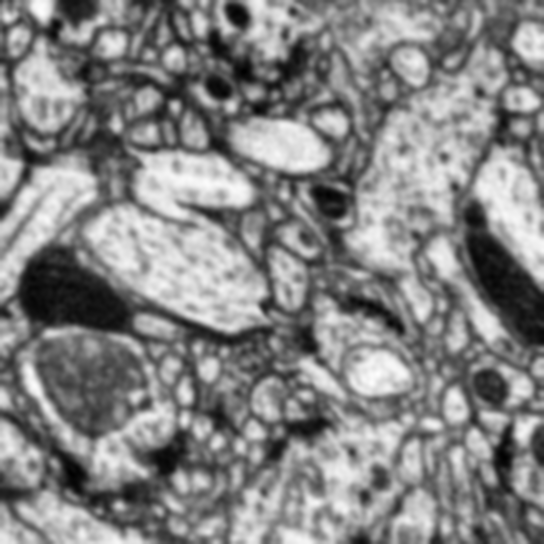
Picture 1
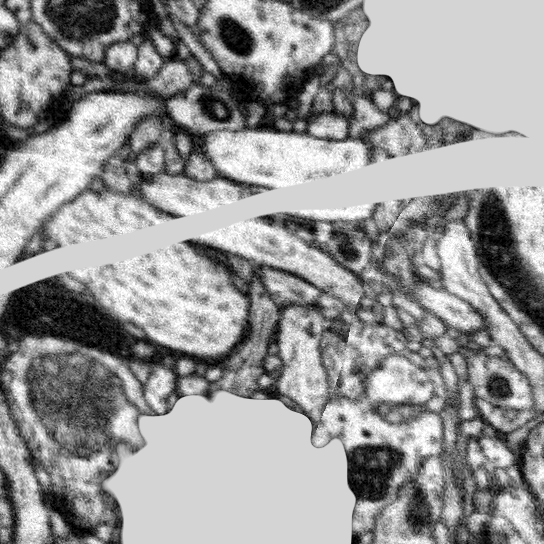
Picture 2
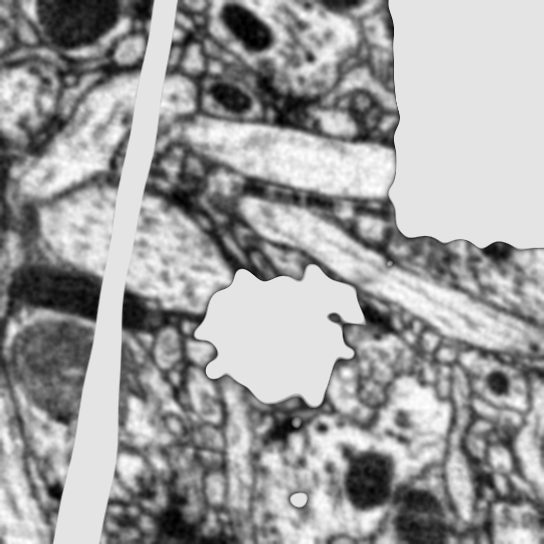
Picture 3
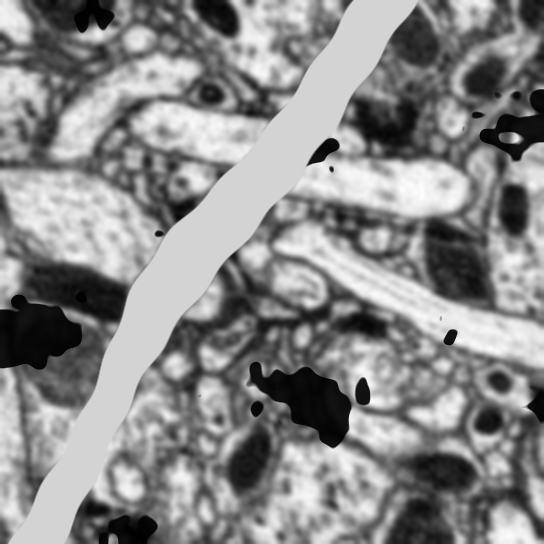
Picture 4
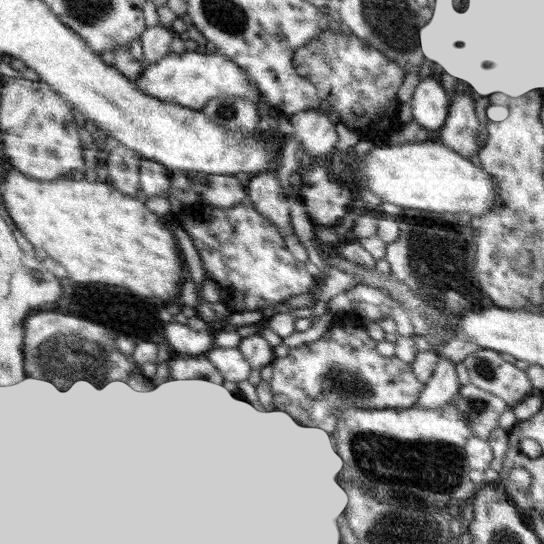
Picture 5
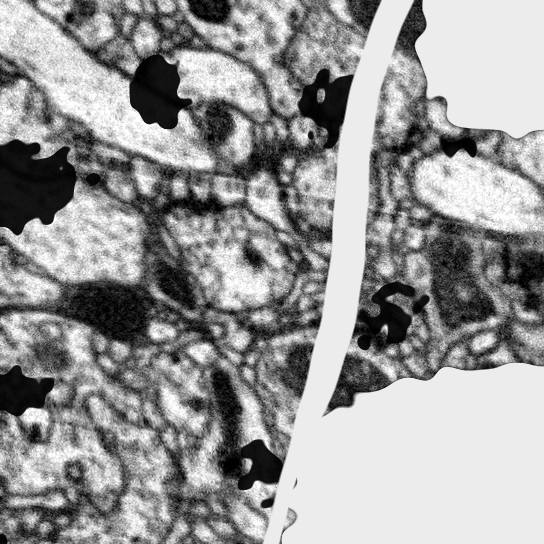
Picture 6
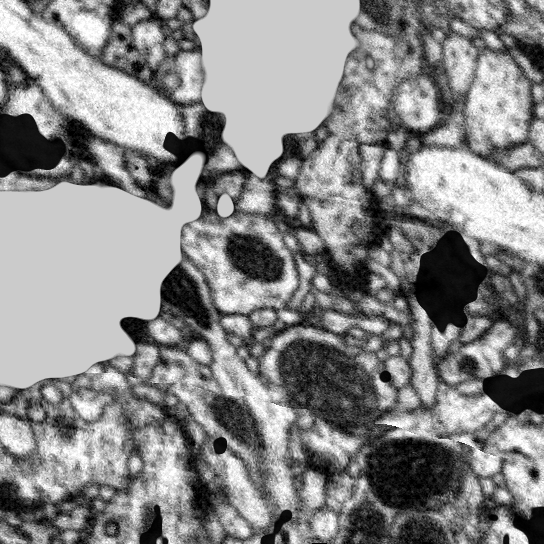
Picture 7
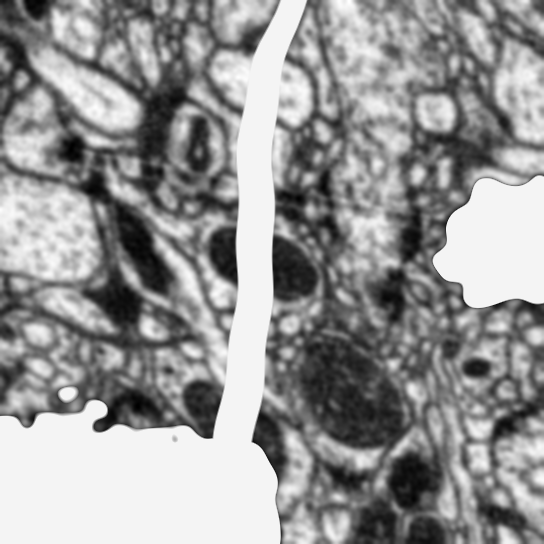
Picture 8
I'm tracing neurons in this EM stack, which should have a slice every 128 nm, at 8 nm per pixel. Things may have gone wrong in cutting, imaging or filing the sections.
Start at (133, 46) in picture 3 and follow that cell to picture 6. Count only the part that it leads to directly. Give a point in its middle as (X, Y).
(146, 39)

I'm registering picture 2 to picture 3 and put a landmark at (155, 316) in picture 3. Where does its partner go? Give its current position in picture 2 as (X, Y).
(146, 348)

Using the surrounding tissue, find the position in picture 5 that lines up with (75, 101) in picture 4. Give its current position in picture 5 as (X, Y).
(95, 114)

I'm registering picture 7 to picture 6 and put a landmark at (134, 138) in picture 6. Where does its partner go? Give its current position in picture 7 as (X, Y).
(129, 137)

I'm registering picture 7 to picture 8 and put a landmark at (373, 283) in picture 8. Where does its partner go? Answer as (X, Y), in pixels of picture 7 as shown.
(352, 278)

